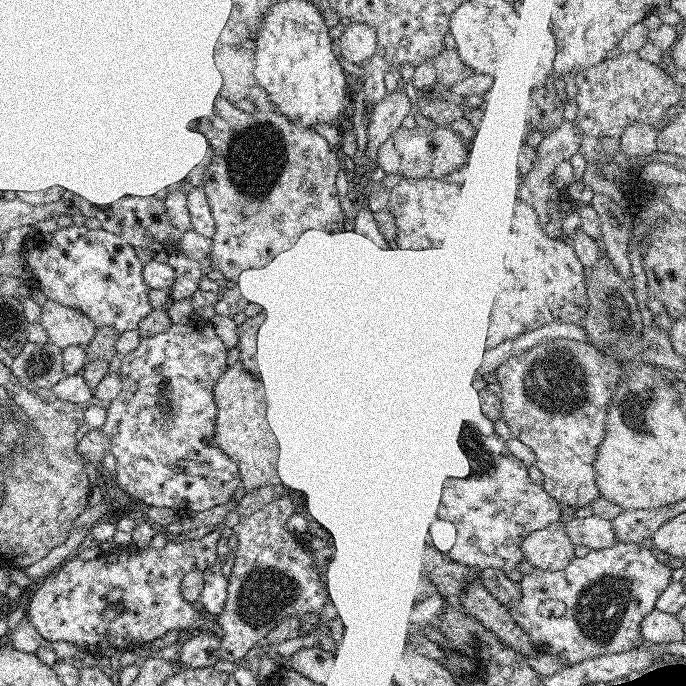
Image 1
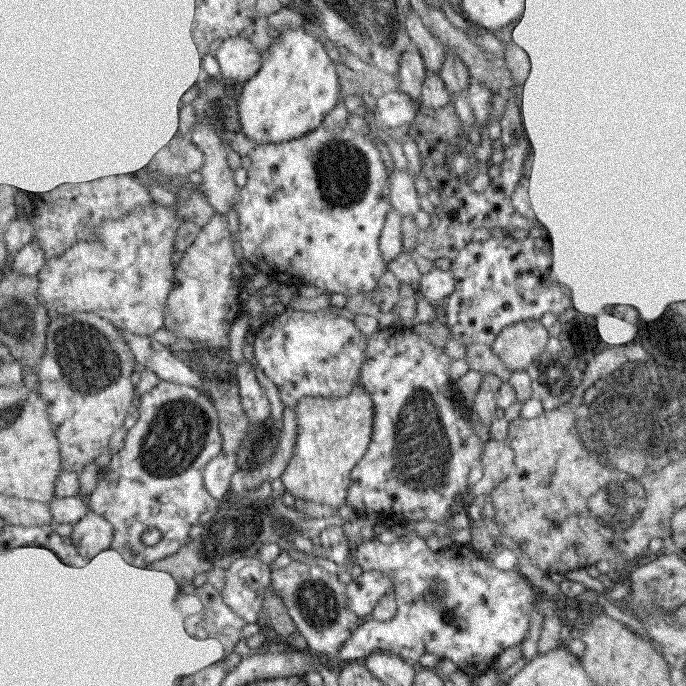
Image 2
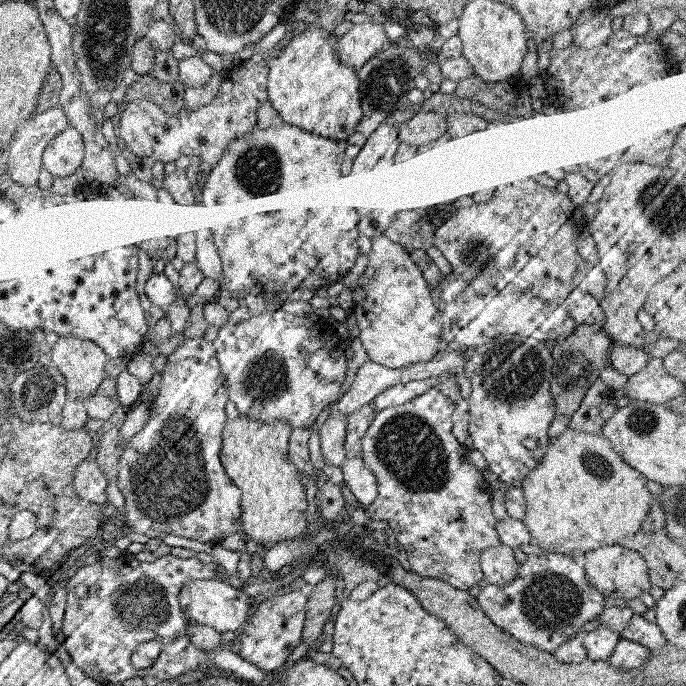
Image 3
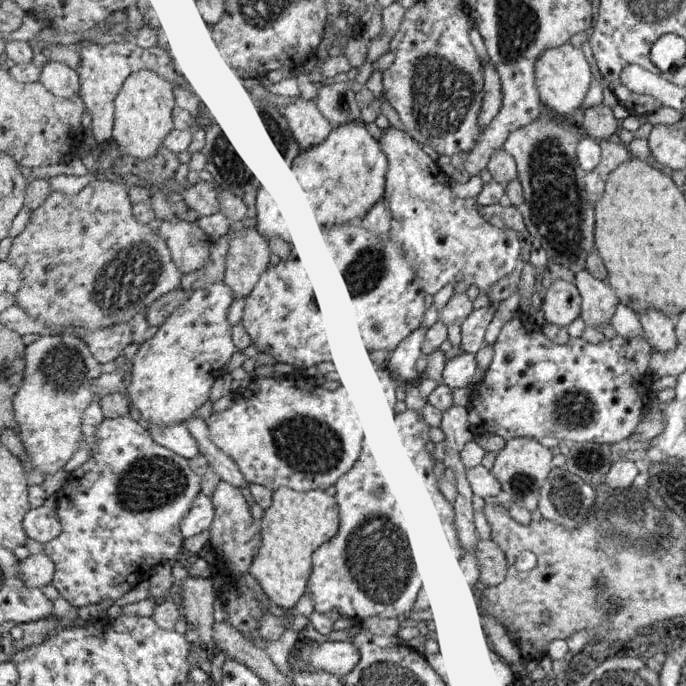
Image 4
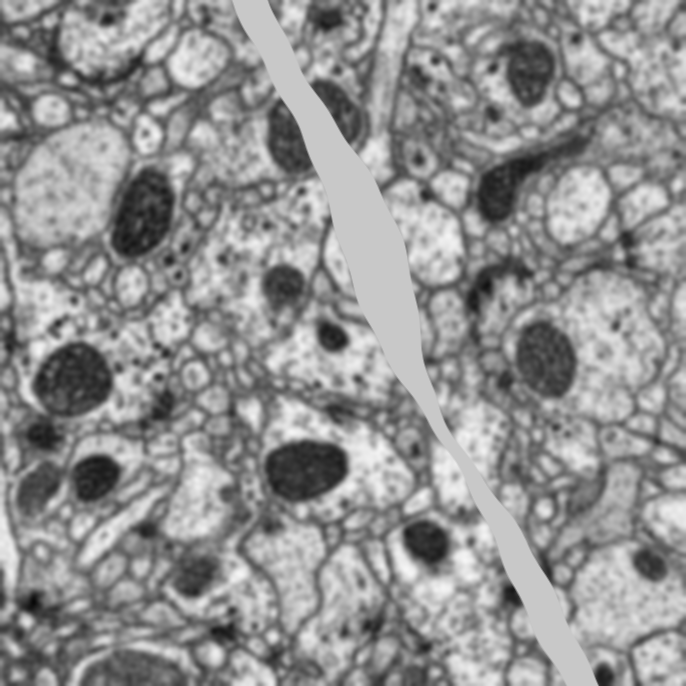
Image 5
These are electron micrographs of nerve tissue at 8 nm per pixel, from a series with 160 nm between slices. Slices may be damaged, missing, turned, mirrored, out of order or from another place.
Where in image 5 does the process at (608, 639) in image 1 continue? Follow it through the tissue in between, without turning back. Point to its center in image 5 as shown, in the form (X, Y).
(601, 675)

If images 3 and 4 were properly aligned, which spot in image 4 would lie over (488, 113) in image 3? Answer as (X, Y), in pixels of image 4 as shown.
(133, 176)

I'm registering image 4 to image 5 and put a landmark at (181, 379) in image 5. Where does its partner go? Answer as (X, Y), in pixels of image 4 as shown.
(474, 376)

